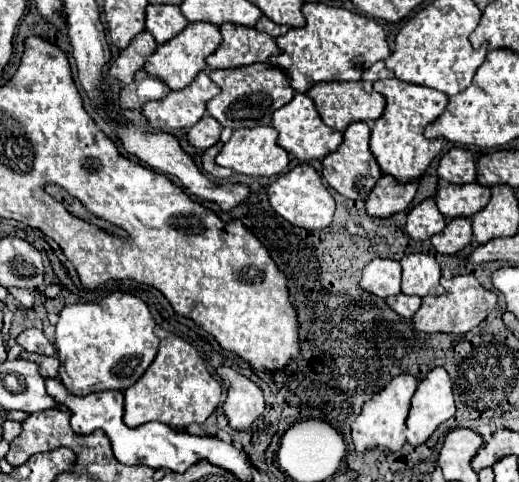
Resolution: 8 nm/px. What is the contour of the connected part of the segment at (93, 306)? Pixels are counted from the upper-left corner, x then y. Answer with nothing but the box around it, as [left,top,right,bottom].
[54,292,160,394]

